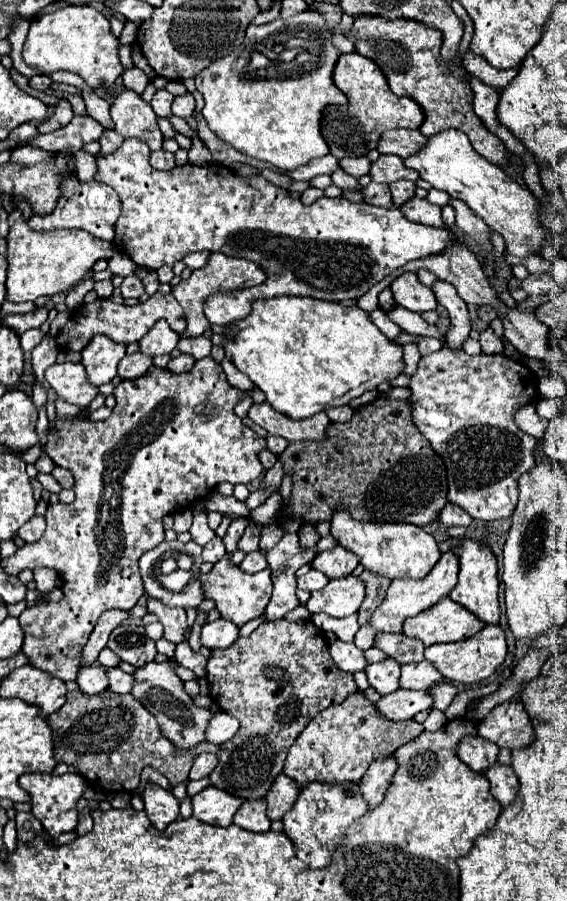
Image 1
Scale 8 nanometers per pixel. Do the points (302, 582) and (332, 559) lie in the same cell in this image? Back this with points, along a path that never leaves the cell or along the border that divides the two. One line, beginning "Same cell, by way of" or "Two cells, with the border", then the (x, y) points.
Two cells, with the border (313, 568), (315, 568), (315, 570), (319, 570), (319, 572), (324, 572), (325, 576), (327, 576), (327, 578), (329, 579)

